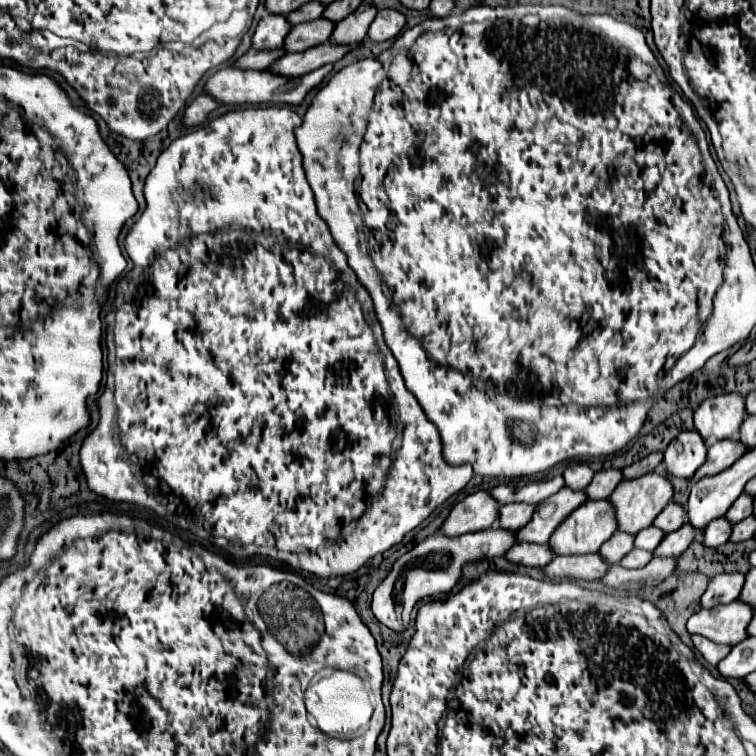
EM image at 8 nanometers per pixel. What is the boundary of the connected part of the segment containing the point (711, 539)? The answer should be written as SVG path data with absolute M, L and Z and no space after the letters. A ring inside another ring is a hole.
M717 518L713 522L709 522L705 526L705 534L703 534L703 544L711 546L711 548L719 548L725 542L729 542L731 536L731 522L727 522L727 518Z

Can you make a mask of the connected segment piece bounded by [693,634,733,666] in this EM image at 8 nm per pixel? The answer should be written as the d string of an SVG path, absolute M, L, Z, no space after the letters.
M695 634L693 636L693 646L703 654L703 658L709 662L709 664L713 664L713 666L717 666L717 662L721 662L729 652L731 652L731 648L733 646L719 646L717 642L711 642L709 638L703 638L703 636L699 636L699 634Z

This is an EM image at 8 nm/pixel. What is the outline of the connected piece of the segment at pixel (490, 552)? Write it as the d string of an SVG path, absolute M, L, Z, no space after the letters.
M491 526L491 530L461 534L455 538L447 538L445 534L433 534L403 554L395 564L387 578L379 584L373 594L371 610L375 618L391 630L401 632L411 618L415 604L423 596L439 596L449 592L457 580L461 578L461 566L465 562L475 562L481 558L493 558L505 554L513 544L517 544L513 530L503 530L499 526Z

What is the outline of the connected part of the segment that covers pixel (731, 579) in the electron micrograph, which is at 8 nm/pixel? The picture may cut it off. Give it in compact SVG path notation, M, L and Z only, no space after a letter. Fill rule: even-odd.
M731 572L731 574L717 574L715 578L709 580L709 588L705 590L701 598L703 608L713 608L719 604L729 604L739 598L743 590L745 574L741 572Z

